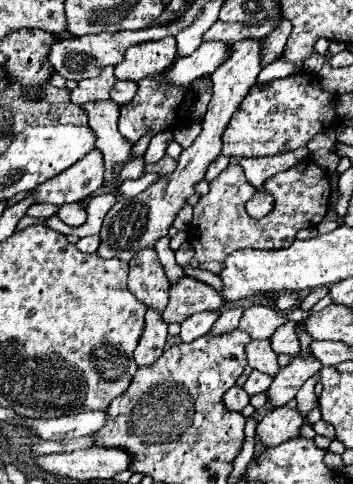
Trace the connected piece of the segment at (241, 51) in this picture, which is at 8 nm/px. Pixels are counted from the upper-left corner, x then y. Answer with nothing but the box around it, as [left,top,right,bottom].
[98,39,262,261]

